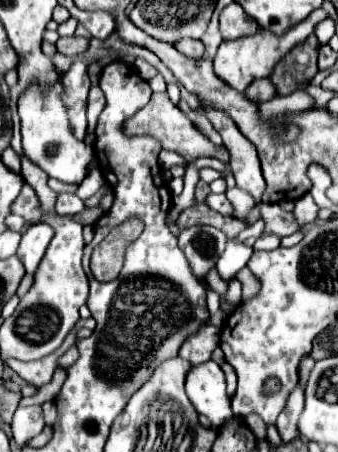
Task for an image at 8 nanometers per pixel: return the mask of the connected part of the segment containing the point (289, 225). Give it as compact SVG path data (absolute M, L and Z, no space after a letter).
M260 202L258 204L258 210L260 210L260 218L264 220L264 232L262 232L262 236L268 236L268 234L288 236L288 234L293 234L296 230L302 230L304 228L294 222L292 212L280 210L278 204Z

